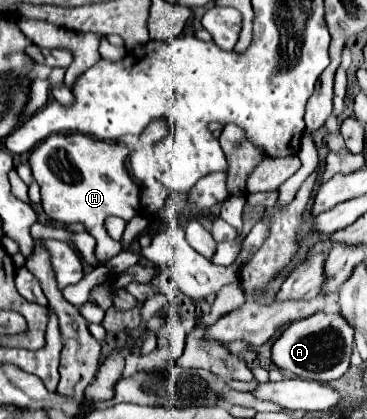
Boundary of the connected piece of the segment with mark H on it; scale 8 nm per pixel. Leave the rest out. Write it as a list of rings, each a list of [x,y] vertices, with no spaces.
[[[52,134],[30,156],[32,176],[40,186],[44,212],[60,226],[84,224],[96,238],[99,266],[122,250],[122,244],[106,234],[104,220],[108,216],[132,220],[140,212],[140,188],[126,168],[132,152],[128,144],[104,142],[86,134]]]

